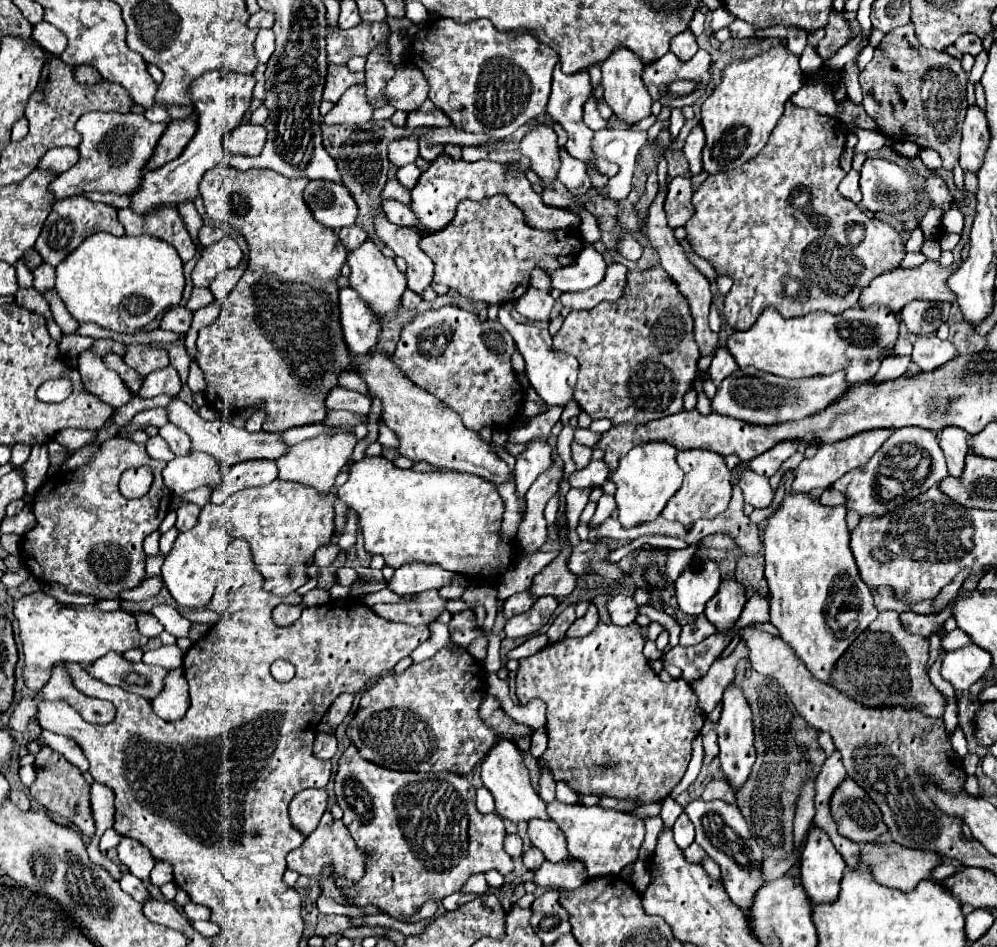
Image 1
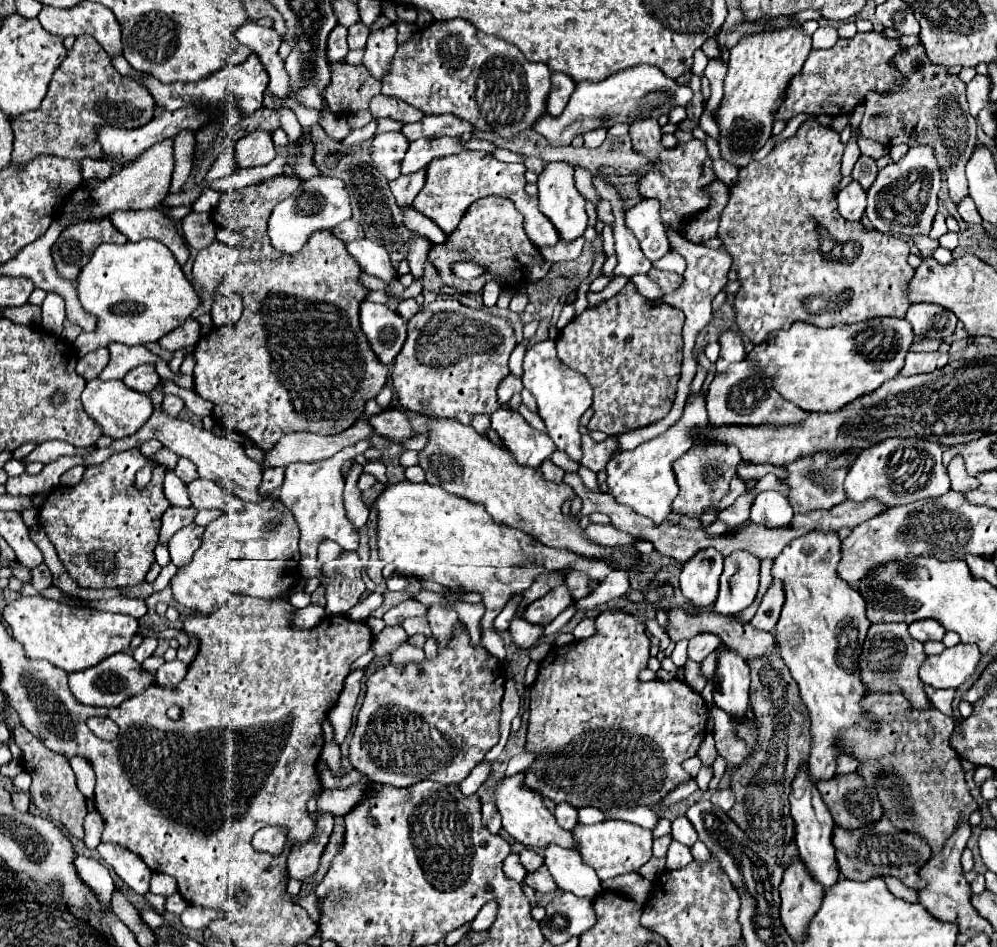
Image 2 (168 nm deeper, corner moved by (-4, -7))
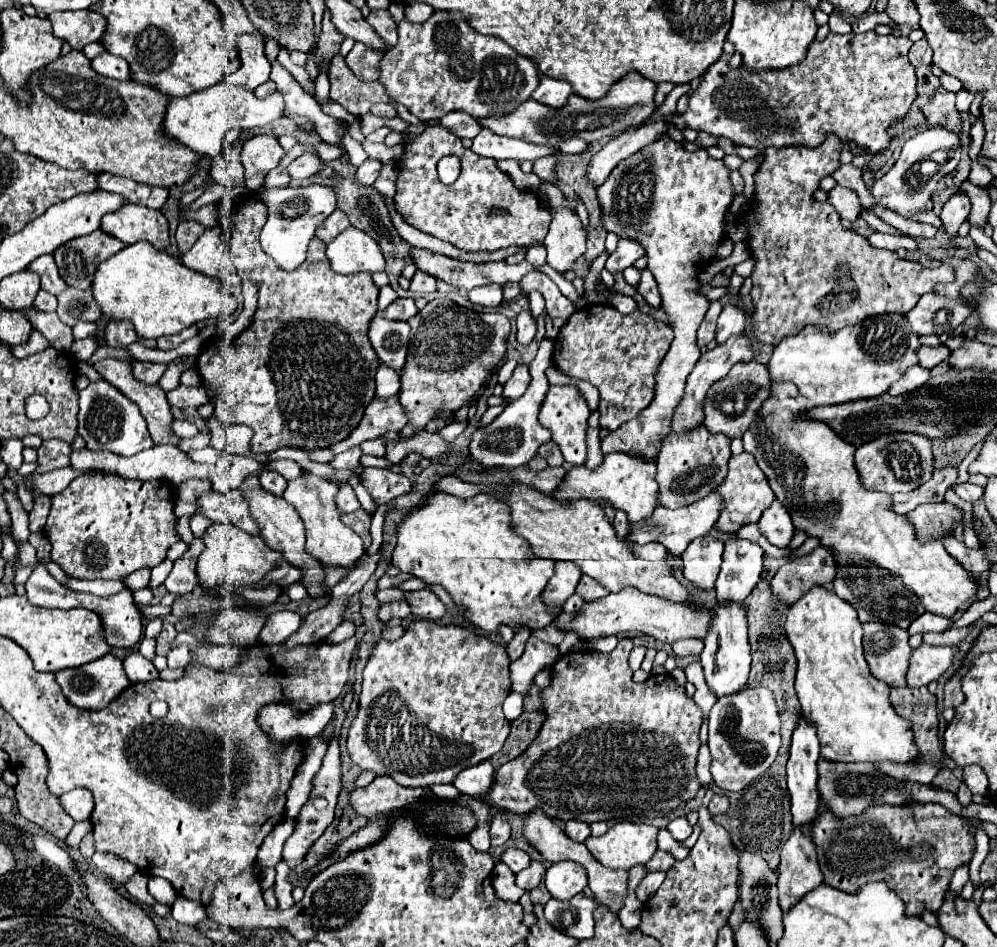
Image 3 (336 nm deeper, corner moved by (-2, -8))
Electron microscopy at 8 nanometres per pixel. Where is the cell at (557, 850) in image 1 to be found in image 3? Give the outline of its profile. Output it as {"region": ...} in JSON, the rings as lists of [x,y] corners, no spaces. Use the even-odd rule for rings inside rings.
{"region":[[[557,862],[551,864],[545,872],[545,888],[557,900],[569,900],[575,894],[583,892],[587,886],[585,868],[575,862]]]}

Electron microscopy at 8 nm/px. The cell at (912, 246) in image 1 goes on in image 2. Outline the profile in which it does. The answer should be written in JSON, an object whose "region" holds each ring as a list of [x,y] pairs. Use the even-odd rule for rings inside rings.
{"region":[[[911,147],[899,161],[883,167],[875,183],[867,191],[867,209],[871,225],[881,233],[891,235],[927,235],[937,213],[937,193],[941,187],[939,165],[931,147]]]}

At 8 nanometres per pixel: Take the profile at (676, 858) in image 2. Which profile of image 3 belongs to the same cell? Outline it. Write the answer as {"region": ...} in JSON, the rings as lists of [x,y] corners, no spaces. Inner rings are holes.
{"region":[[[657,850],[657,854],[653,854],[653,858],[645,864],[647,872],[667,872],[673,866],[673,856],[669,852]]]}

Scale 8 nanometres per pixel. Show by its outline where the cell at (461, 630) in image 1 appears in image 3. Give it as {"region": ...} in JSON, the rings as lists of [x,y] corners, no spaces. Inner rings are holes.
{"region":[[[431,590],[407,592],[405,600],[409,602],[411,612],[413,612],[415,618],[421,618],[421,620],[439,620],[439,618],[445,616],[443,602]]]}

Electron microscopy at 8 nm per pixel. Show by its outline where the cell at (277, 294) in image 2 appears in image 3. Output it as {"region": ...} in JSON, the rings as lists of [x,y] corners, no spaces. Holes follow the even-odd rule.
{"region":[[[245,196],[237,206],[235,206],[235,214],[231,216],[231,222],[233,222],[233,230],[231,230],[231,260],[237,268],[237,274],[241,278],[249,278],[253,280],[257,286],[259,286],[259,306],[257,306],[257,312],[255,312],[255,318],[253,318],[253,324],[237,338],[233,340],[231,344],[225,344],[225,342],[207,342],[203,346],[203,352],[199,354],[197,358],[197,372],[201,374],[203,378],[203,384],[205,386],[213,386],[213,388],[219,388],[219,396],[215,398],[215,414],[221,418],[221,422],[225,426],[229,424],[245,424],[249,428],[253,428],[253,440],[251,440],[251,450],[255,454],[271,454],[279,448],[285,448],[285,446],[299,446],[307,452],[313,452],[317,448],[329,448],[341,440],[345,440],[349,436],[349,432],[361,422],[363,418],[363,412],[367,408],[367,404],[373,400],[375,396],[375,370],[379,366],[377,362],[377,354],[367,338],[367,332],[369,332],[369,322],[371,318],[377,314],[377,296],[379,296],[379,288],[375,286],[375,282],[371,280],[371,274],[369,272],[357,272],[353,276],[341,276],[341,274],[335,274],[329,266],[329,260],[325,256],[325,242],[321,242],[319,238],[313,238],[309,242],[309,250],[307,250],[307,260],[295,268],[293,272],[285,272],[277,266],[277,262],[273,262],[273,258],[269,258],[263,250],[261,250],[261,242],[259,242],[259,234],[261,234],[261,226],[265,224],[265,218],[267,218],[267,208],[253,196]]]}

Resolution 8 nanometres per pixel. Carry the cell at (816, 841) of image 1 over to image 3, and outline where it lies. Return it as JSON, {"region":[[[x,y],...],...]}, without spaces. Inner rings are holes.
{"region":[[[799,718],[799,724],[793,730],[791,740],[791,756],[787,760],[787,788],[791,794],[791,812],[793,812],[793,824],[809,828],[811,822],[817,818],[817,806],[819,806],[819,792],[817,792],[817,760],[819,760],[819,738],[815,734],[813,722],[807,718]]]}

